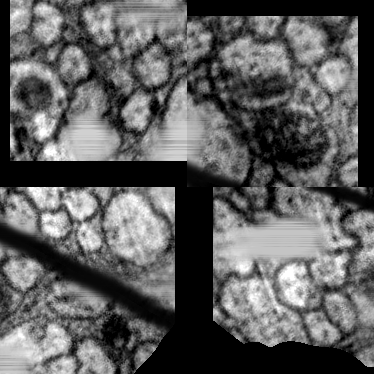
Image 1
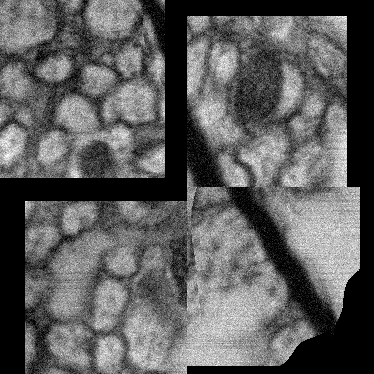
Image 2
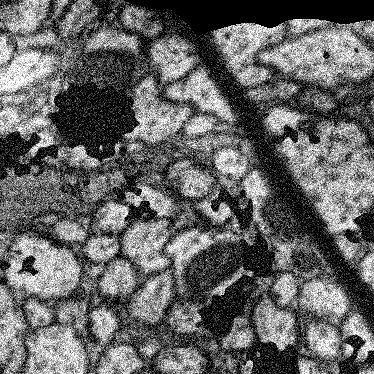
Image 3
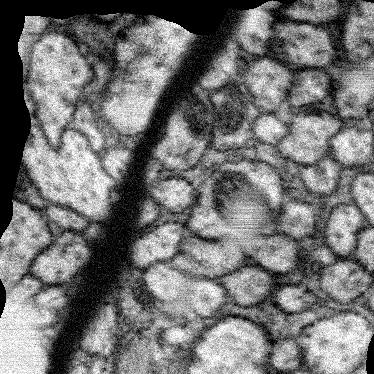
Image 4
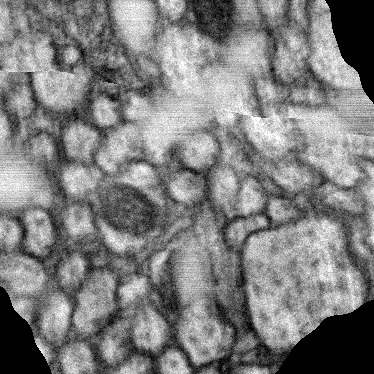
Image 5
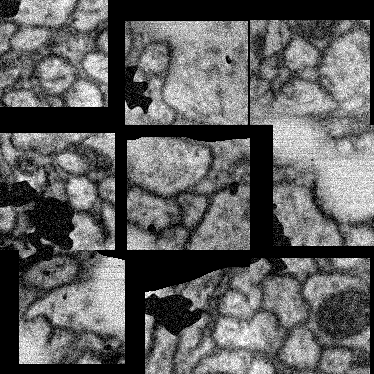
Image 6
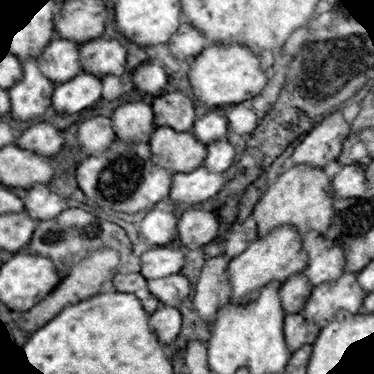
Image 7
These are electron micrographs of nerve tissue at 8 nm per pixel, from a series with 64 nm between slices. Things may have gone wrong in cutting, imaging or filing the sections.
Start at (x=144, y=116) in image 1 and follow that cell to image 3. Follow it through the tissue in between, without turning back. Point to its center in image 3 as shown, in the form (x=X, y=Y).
(x=104, y=323)

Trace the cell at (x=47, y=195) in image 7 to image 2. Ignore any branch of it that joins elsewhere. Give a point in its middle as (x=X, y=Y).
(x=121, y=261)

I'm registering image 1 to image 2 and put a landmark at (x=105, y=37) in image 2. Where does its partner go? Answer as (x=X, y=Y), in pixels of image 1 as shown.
(x=107, y=198)

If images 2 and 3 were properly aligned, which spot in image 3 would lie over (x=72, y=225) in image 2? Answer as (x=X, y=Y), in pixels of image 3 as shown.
(x=242, y=336)

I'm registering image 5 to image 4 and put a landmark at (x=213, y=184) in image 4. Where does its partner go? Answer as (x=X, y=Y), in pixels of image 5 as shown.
(x=154, y=210)

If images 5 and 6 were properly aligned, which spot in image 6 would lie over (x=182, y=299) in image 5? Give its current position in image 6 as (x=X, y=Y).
(x=104, y=150)

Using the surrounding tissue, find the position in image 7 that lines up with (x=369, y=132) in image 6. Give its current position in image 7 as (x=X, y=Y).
(x=251, y=130)

